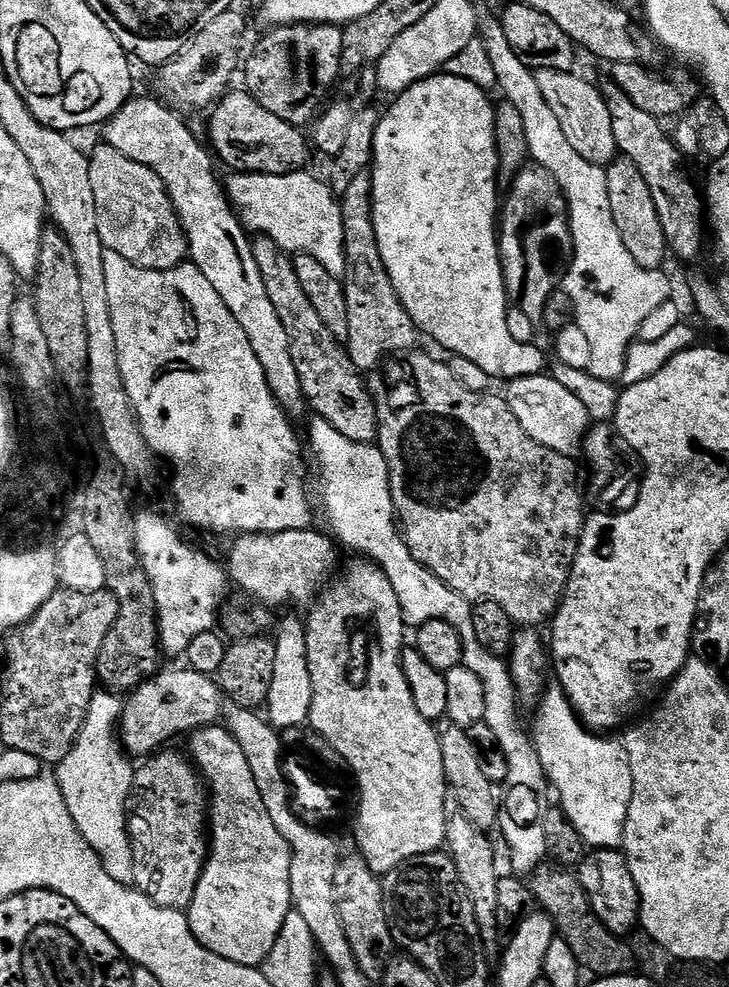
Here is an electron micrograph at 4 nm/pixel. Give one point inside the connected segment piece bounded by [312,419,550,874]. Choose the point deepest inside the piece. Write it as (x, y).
(354, 488)

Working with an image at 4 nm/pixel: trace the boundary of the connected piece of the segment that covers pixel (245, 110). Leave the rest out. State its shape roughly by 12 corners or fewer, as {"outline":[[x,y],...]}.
{"outline":[[247,90],[217,100],[215,159],[237,172],[303,169],[310,140]]}

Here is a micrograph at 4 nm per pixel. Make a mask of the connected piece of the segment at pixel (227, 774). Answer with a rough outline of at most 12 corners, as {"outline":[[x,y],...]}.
{"outline":[[227,727],[191,733],[210,847],[194,938],[260,968],[292,855]]}

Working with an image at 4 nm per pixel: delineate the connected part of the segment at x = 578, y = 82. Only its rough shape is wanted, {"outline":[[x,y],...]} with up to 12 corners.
{"outline":[[539,69],[538,90],[566,142],[590,164],[617,159],[599,87]]}

